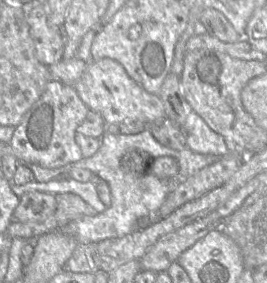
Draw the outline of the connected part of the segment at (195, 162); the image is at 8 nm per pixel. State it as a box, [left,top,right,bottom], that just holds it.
[25,129,217,244]

